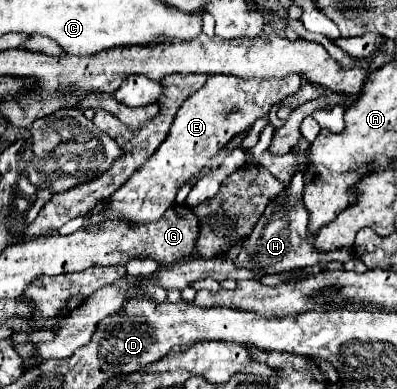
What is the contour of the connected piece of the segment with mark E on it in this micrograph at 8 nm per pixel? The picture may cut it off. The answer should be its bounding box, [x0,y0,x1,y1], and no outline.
[89,74,301,226]

